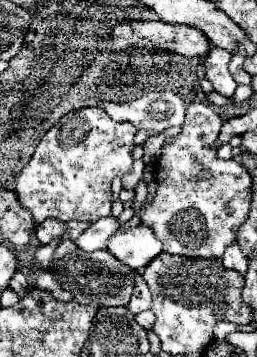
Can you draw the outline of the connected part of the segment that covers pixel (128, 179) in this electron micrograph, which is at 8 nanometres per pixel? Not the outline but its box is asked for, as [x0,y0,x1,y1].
[122,161,144,187]

